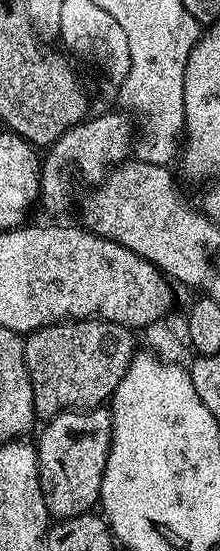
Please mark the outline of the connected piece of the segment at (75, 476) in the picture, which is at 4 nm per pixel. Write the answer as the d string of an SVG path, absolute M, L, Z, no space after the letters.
M107 409L65 410L47 419L40 439L35 439L40 487L53 519L87 514L100 501L102 476L112 447L112 415Z

